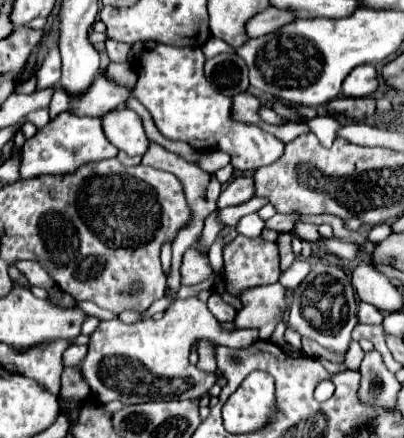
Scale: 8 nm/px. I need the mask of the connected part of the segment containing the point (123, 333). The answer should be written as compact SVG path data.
M199 296L177 300L163 318L123 324L119 320L103 320L89 336L89 350L79 370L89 384L93 398L99 402L119 400L123 406L141 402L163 402L183 396L183 400L197 400L215 384L217 374L205 374L189 364L189 352L197 339L210 339L218 345L246 348L259 340L257 329L226 331Z

